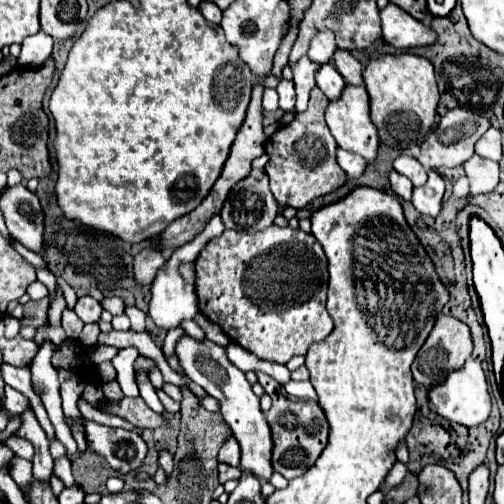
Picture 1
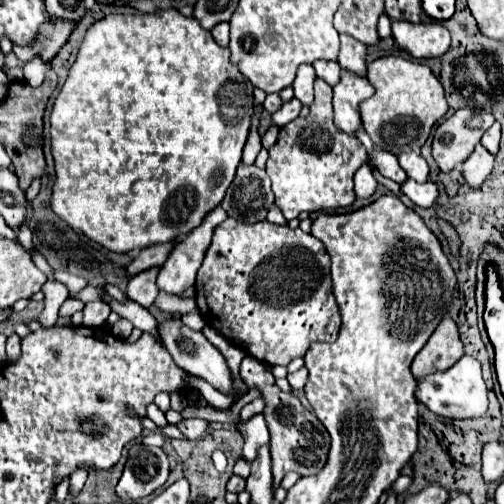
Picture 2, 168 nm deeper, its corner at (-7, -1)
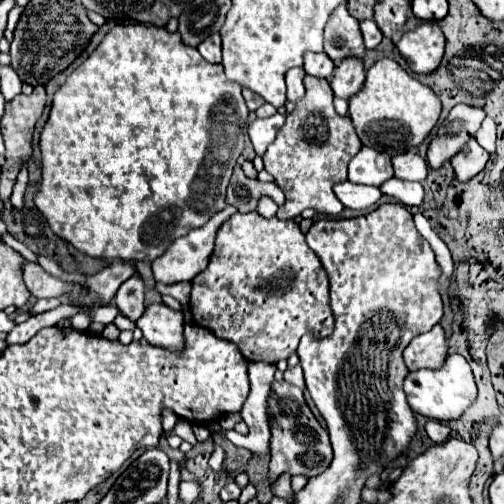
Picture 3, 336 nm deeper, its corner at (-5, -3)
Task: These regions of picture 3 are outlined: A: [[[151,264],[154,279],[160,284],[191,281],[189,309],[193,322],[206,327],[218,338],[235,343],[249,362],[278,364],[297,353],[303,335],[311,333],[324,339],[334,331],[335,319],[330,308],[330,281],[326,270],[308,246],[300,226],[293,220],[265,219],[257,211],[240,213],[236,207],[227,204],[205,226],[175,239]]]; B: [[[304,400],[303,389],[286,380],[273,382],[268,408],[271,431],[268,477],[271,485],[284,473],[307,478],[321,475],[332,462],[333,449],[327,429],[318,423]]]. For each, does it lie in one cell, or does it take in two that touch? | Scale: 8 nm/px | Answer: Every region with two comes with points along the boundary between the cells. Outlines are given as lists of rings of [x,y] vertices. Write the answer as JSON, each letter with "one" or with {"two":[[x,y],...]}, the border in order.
{"A":{"two":[[236,212],[219,227],[208,262],[192,281]]},"B":"one"}

